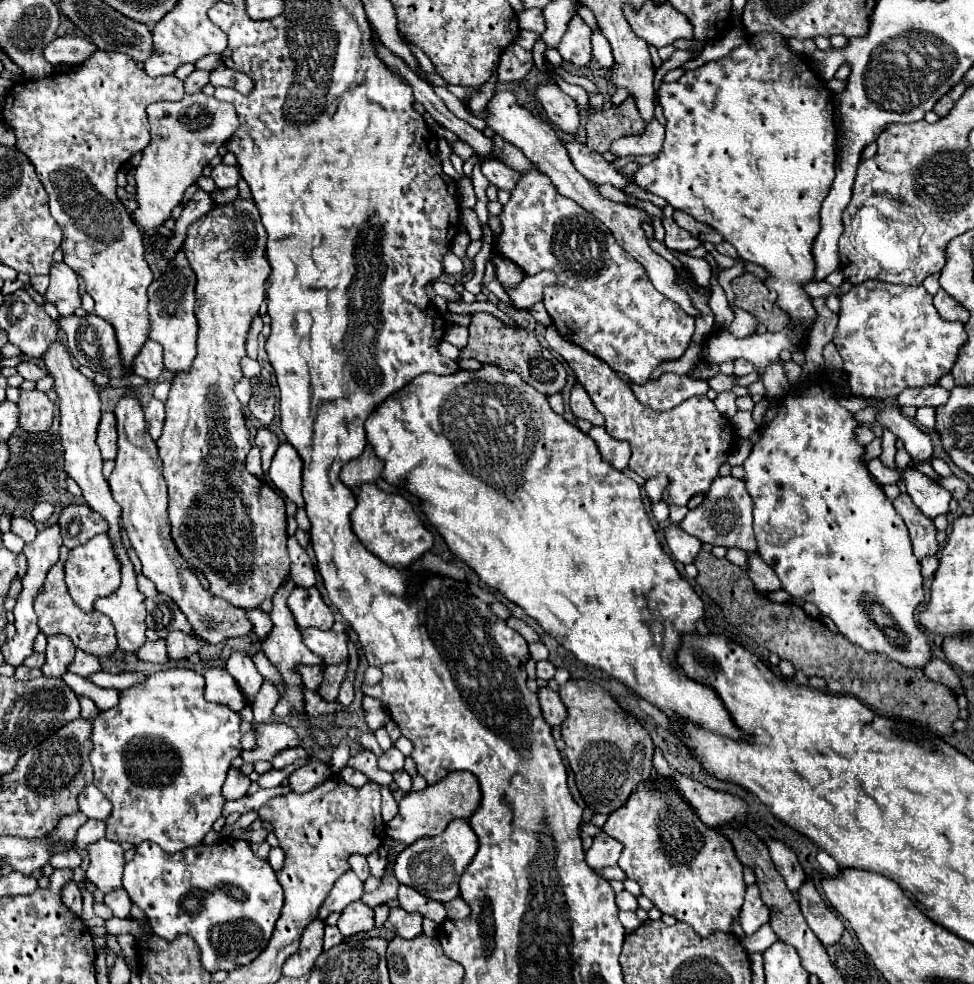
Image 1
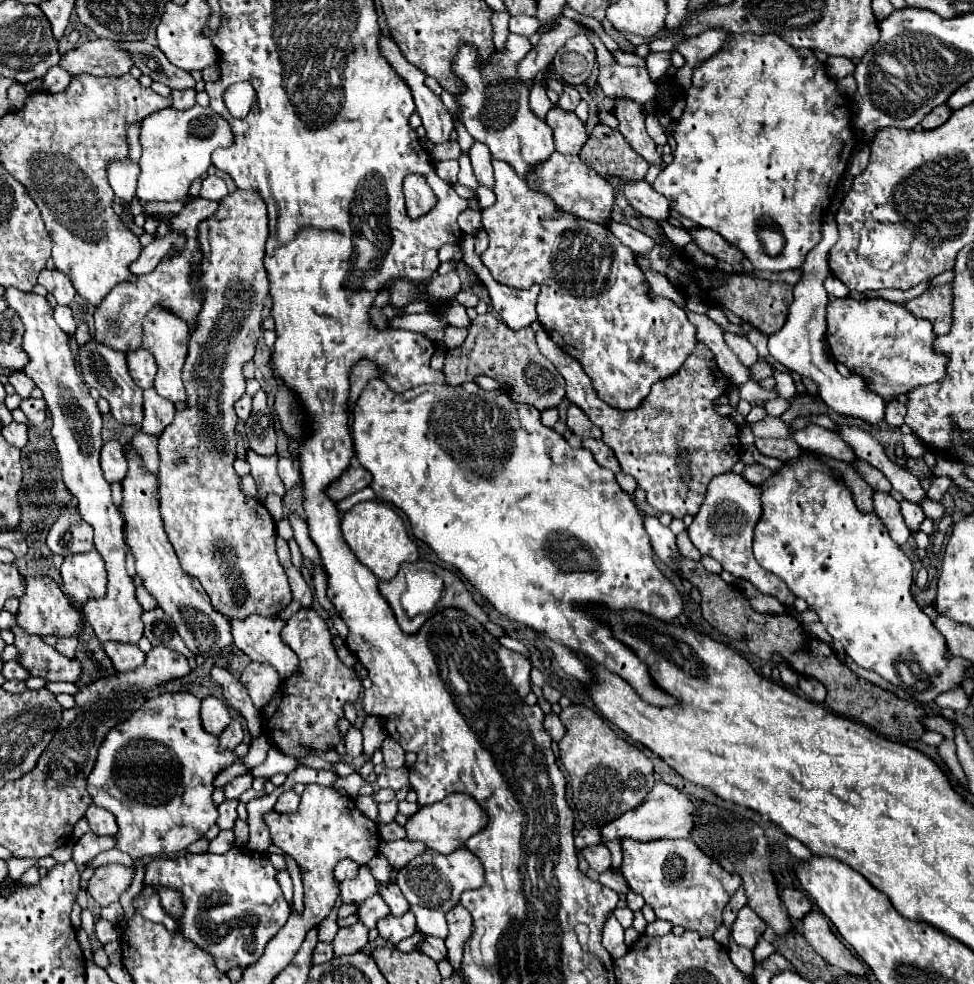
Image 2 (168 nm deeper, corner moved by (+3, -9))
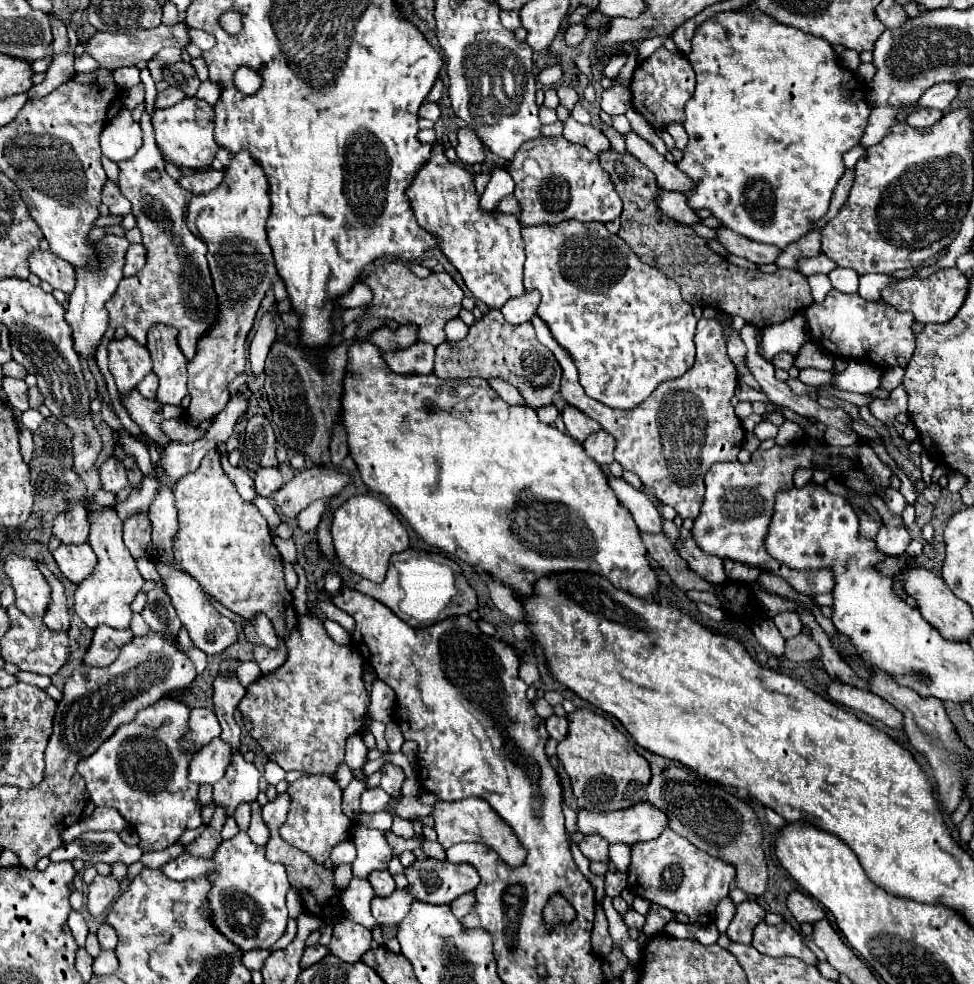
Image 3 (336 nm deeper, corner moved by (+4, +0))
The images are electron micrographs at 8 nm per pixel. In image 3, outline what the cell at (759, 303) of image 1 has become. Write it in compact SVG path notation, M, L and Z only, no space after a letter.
M610 150L600 154L600 166L604 168L604 172L608 172L610 180L616 186L616 192L624 202L618 236L632 248L632 252L640 260L676 280L682 288L684 300L688 300L692 306L710 306L728 316L742 316L748 324L762 330L792 318L800 308L808 308L808 304L812 304L808 280L798 270L782 268L776 274L744 270L724 256L712 252L708 248L708 240L698 236L690 226L680 226L672 218L664 216L656 202L656 178L634 156Z

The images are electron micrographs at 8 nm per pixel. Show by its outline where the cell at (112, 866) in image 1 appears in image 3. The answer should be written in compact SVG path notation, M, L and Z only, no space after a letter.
M96 876L96 880L90 884L88 890L88 912L92 916L100 916L106 912L106 908L118 898L120 884L114 876Z

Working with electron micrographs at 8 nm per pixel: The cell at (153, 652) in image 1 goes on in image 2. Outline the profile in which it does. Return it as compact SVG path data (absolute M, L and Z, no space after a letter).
M105 643L105 653L111 657L117 671L133 671L145 663L145 653L137 645Z

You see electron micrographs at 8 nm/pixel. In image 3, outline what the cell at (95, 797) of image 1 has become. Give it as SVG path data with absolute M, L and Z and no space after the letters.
M102 806L96 808L92 812L92 816L86 820L88 830L114 830L114 832L122 832L124 828L128 828L128 822L122 818L122 814L114 808Z

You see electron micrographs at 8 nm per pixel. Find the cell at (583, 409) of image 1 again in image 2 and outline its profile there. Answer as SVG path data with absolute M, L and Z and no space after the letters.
M569 405L567 425L569 425L569 429L571 429L577 437L581 437L581 439L585 439L585 437L601 439L601 429L597 429L597 425L593 425L577 405Z

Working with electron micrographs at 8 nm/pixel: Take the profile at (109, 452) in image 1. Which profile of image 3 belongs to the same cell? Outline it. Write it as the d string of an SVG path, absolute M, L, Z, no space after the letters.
M108 458L100 468L100 482L102 482L102 490L118 494L122 488L128 486L124 466L120 466L118 460Z

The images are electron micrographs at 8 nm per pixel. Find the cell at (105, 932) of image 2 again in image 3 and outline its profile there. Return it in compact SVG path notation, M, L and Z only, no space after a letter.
M102 924L102 926L98 928L98 940L100 940L102 950L114 950L114 948L116 948L116 942L118 942L114 928L108 926L108 924Z

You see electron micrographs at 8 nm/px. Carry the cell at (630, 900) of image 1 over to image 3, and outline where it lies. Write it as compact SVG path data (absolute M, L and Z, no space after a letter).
M636 910L628 912L626 918L624 918L624 924L626 924L628 928L638 928L638 930L642 930L642 928L644 928L644 922L646 922L646 918L644 918L642 914L638 914Z

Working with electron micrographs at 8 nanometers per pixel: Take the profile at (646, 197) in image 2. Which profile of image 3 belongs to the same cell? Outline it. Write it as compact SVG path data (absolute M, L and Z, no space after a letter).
M660 190L658 204L660 204L660 210L666 216L674 218L678 224L686 224L686 226L700 224L700 218L688 206L688 200L682 194L678 194L678 192L664 192L664 190Z

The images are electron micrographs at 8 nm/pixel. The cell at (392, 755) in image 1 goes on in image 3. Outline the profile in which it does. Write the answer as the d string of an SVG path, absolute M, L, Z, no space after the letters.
M384 764L382 766L382 780L380 788L388 792L390 796L400 796L400 786L404 782L404 770L394 764Z

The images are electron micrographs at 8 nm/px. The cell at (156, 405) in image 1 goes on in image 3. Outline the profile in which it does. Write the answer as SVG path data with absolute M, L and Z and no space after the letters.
M150 372L140 384L138 384L138 392L144 396L144 398L154 398L156 396L156 390L158 390L158 376L154 372Z

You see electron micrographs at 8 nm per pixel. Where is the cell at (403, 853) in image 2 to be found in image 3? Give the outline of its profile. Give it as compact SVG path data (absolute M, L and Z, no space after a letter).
M426 840L426 842L424 842L424 846L422 846L422 850L424 850L430 858L446 860L446 852L444 852L444 848L440 848L440 844L438 844L438 842L430 842L430 840Z

